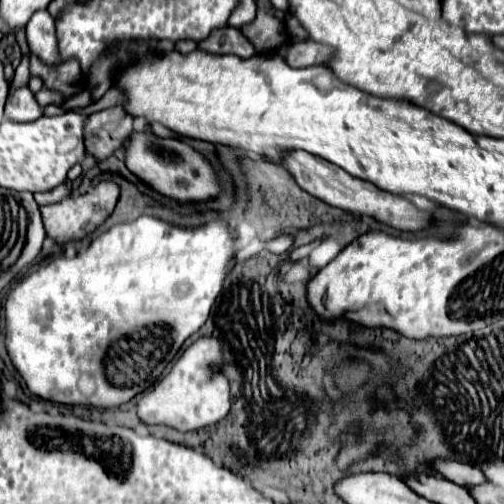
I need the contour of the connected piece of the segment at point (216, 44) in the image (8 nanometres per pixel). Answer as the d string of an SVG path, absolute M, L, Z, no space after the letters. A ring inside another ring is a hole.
M230 25L224 29L212 31L208 35L208 39L198 43L198 49L206 51L206 53L214 53L214 55L232 53L232 55L238 55L242 59L256 55L256 47L244 37L244 33L236 27L230 27Z

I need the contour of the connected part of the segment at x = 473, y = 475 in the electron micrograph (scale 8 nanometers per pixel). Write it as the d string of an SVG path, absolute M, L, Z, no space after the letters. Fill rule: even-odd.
M436 461L436 471L442 473L448 481L462 487L474 487L488 481L482 469L458 461Z

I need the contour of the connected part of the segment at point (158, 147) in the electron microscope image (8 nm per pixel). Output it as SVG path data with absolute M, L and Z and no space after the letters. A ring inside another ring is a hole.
M132 133L126 143L126 165L158 193L176 201L206 201L220 191L218 177L210 163L178 137L160 137L152 133Z

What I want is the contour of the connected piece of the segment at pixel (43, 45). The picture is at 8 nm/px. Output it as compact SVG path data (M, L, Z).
M38 9L28 25L26 25L26 37L30 51L36 53L46 63L58 63L60 57L56 57L56 33L54 33L54 19L46 9Z

